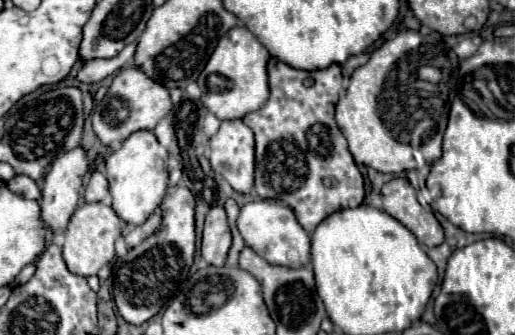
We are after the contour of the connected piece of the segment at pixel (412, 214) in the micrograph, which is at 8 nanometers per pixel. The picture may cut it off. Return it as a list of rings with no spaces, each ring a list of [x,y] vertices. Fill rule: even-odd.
[[[396,177],[388,181],[382,187],[382,197],[384,197],[384,211],[392,215],[396,221],[400,221],[408,231],[412,231],[422,245],[436,247],[444,241],[442,225],[438,223],[432,211],[424,209],[418,203],[416,191],[408,179]]]

